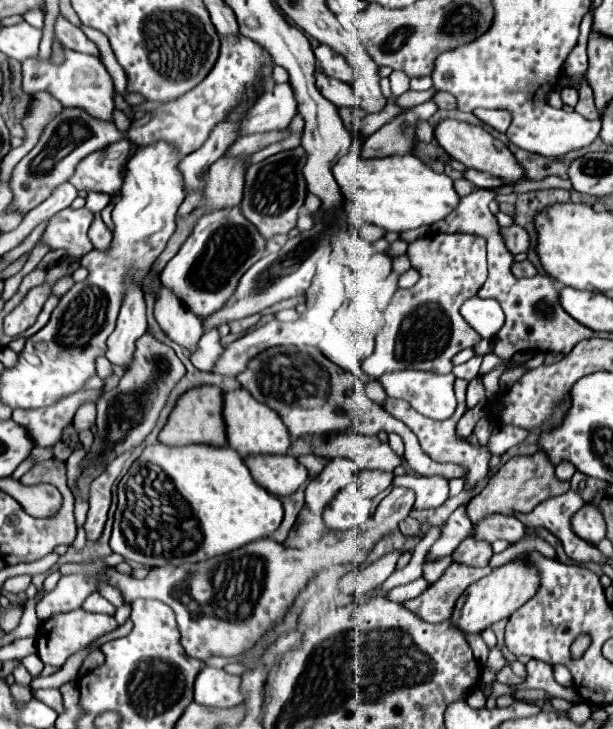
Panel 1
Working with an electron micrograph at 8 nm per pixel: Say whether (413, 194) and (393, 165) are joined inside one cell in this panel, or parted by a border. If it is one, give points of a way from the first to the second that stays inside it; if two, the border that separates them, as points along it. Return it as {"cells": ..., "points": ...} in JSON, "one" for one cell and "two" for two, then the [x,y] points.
{"cells":"one","points":[[413,189]]}

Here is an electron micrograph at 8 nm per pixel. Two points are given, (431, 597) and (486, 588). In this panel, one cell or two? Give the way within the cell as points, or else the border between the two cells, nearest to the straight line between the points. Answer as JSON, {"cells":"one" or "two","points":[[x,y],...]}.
{"cells":"two","points":[[448,620],[458,598],[464,593],[464,590],[470,584],[488,576],[493,569]]}

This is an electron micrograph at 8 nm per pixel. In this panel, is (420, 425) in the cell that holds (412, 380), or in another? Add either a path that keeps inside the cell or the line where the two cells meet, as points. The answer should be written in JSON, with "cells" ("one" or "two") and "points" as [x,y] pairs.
{"cells":"two","points":[[387,397],[406,400],[415,411],[432,420],[447,420],[455,412],[457,406],[457,399],[453,389],[455,379]]}

